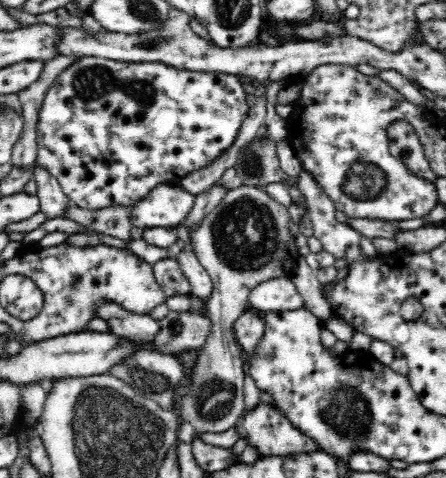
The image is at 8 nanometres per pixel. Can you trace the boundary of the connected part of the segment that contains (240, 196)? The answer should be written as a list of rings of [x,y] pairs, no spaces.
[[[241,184],[240,187],[230,190],[221,203],[202,218],[198,225],[188,229],[192,252],[210,274],[214,284],[212,295],[203,310],[203,313],[212,320],[213,326],[206,338],[206,343],[199,349],[197,362],[193,368],[190,392],[182,397],[177,411],[181,421],[191,424],[196,433],[226,432],[237,426],[239,419],[246,413],[243,390],[245,374],[242,370],[245,356],[243,349],[238,345],[233,325],[244,312],[250,309],[250,292],[259,283],[292,275],[299,255],[294,244],[294,236],[288,230],[290,218],[287,210],[263,188]]]

